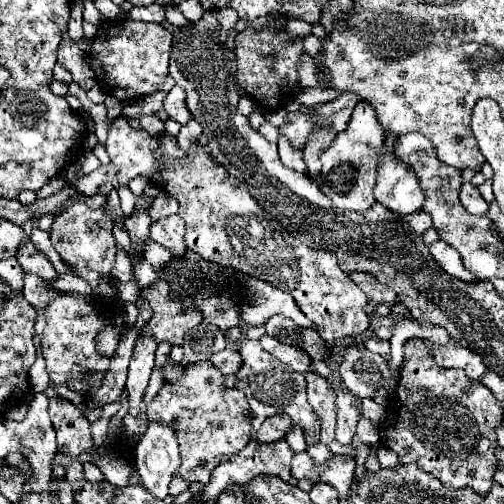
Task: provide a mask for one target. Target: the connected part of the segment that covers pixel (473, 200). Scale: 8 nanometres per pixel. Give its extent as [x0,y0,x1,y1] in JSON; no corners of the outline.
[459,183,487,215]

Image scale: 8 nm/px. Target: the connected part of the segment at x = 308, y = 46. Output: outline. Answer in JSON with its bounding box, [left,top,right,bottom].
[303,35,321,57]

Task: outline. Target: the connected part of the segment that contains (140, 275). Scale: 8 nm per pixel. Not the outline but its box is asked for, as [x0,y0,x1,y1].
[135,259,159,287]

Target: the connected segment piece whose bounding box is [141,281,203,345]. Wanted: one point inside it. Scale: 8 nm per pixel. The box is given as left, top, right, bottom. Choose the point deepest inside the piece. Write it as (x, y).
(171, 320)

